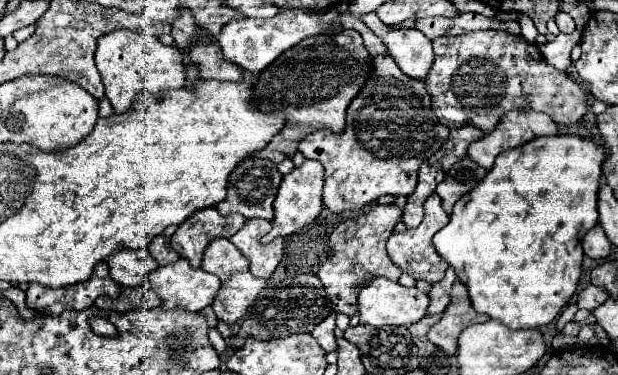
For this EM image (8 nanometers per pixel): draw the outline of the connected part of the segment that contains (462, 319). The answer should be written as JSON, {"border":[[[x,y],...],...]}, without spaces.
{"border":[[[456,282],[452,288],[452,302],[442,314],[440,322],[434,324],[434,328],[430,328],[428,340],[436,344],[440,350],[444,350],[448,356],[452,356],[456,354],[460,332],[474,322],[486,322],[486,320],[488,316],[482,316],[472,308],[466,286],[462,282]]]}

